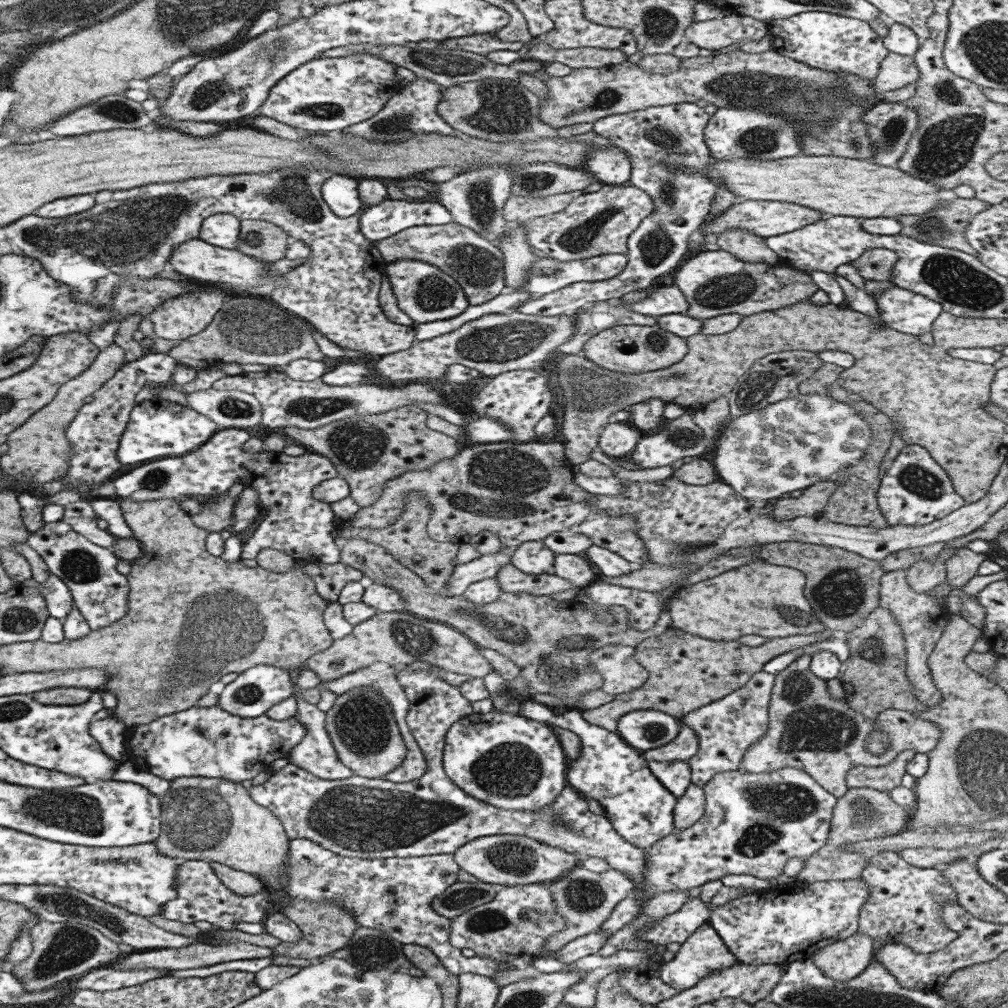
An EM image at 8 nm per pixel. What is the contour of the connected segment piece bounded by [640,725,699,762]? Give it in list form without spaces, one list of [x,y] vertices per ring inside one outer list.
[[[681,726],[679,733],[673,741],[652,750],[641,751],[641,756],[648,760],[658,762],[676,762],[688,760],[698,752],[696,733],[687,726]]]

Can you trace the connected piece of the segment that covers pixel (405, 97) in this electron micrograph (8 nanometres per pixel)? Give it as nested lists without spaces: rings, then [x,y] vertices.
[[[417,78],[412,84],[397,92],[381,109],[378,114],[364,122],[342,130],[344,136],[367,138],[373,143],[408,140],[418,134],[440,134],[440,136],[459,136],[448,123],[436,112],[438,103],[442,100],[443,87],[427,78]]]

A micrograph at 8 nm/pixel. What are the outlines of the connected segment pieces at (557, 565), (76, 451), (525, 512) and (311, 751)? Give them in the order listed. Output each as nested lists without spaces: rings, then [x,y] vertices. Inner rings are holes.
[[[557,554],[551,570],[575,586],[587,586],[598,576],[597,571],[584,554]]]
[[[148,354],[148,356],[144,356],[144,358],[140,358],[140,360],[136,360],[134,362],[130,362],[130,364],[123,364],[121,368],[117,368],[116,372],[114,373],[114,377],[110,377],[104,384],[102,384],[102,388],[98,390],[98,392],[94,392],[94,400],[92,402],[88,402],[88,404],[84,404],[82,408],[77,410],[76,416],[71,420],[71,423],[65,428],[65,437],[71,442],[71,446],[73,446],[73,453],[71,454],[71,457],[67,460],[68,465],[70,465],[70,468],[68,468],[68,474],[65,474],[62,477],[62,481],[64,484],[76,484],[83,492],[87,493],[88,490],[92,489],[93,487],[99,486],[98,484],[102,484],[105,480],[108,480],[112,475],[116,474],[117,472],[120,472],[120,468],[122,467],[122,464],[120,464],[120,461],[118,460],[117,456],[117,450],[120,444],[120,439],[122,438],[122,433],[125,431],[127,422],[130,418],[131,410],[134,409],[136,395],[148,384],[148,382],[154,384],[155,386],[159,387],[161,384],[170,383],[171,377],[173,376],[173,370],[176,369],[178,360],[172,358],[169,356],[169,354]]]
[[[512,440],[464,446],[454,458],[440,460],[438,464],[434,464],[434,468],[404,472],[402,476],[387,480],[381,495],[370,506],[359,509],[349,518],[350,527],[379,529],[394,524],[402,511],[405,511],[407,494],[416,491],[422,493],[433,508],[427,530],[435,541],[461,545],[479,532],[492,532],[501,540],[503,546],[515,549],[523,542],[542,541],[553,532],[574,528],[591,514],[596,514],[589,503],[593,494],[573,481],[574,464],[574,461],[568,459],[565,445],[560,442],[544,443],[532,440],[529,443],[518,443]]]
[[[297,698],[296,718],[307,728],[307,735],[290,751],[289,762],[324,780],[350,778],[353,772],[338,758],[325,729],[325,712],[316,705]]]

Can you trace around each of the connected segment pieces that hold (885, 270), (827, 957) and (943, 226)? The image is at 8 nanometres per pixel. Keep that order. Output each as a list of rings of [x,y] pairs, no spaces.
[[[885,248],[865,250],[856,260],[849,264],[855,266],[865,280],[888,281],[891,280],[897,254]]]
[[[856,931],[853,936],[816,951],[810,959],[832,980],[848,982],[868,968],[873,957],[873,939]]]
[[[970,194],[968,198],[962,198],[961,196],[952,195],[945,202],[945,206],[936,207],[931,211],[917,214],[917,215],[900,215],[895,219],[901,224],[901,231],[899,234],[902,236],[909,236],[928,244],[937,244],[938,246],[945,246],[946,248],[955,248],[977,256],[977,252],[972,248],[969,240],[966,238],[965,230],[973,216],[976,216],[979,212],[990,208],[990,203],[985,200],[980,200],[978,197]]]

